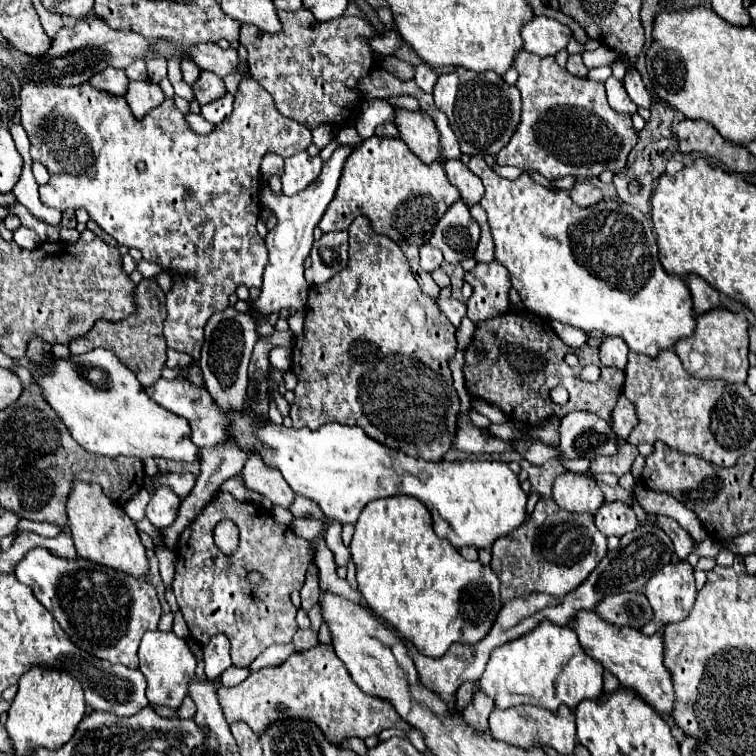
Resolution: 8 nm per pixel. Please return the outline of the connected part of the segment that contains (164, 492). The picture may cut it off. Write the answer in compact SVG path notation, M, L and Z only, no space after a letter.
M160 487L156 493L152 493L152 499L146 507L146 517L154 527L166 529L176 521L180 503L180 497L174 495L170 487Z

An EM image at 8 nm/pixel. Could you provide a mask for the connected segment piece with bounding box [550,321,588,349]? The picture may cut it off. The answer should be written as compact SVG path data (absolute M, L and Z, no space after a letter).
M552 321L550 325L552 325L552 329L556 331L556 335L558 335L564 343L568 343L572 349L582 347L582 345L588 341L588 335L586 335L582 329L564 325L564 323L560 323L560 321Z

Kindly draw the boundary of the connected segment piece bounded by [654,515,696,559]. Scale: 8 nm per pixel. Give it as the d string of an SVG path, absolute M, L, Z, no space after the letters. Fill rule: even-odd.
M654 515L654 517L656 517L658 527L664 529L664 531L670 535L670 539L672 539L672 543L674 543L674 549L680 551L678 557L680 557L680 559L686 559L686 557L694 551L696 541L678 525L678 521L674 521L674 519L670 519L670 517L664 517L664 515Z

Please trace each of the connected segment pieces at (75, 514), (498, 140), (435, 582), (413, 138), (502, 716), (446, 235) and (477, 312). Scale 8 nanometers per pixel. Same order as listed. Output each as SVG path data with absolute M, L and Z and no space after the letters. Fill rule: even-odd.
M84 481L72 483L72 491L66 503L66 513L68 513L68 529L80 557L100 565L110 565L118 571L124 571L136 577L146 575L148 571L146 549L140 543L134 521L124 513L120 505L112 503L102 493L102 487L98 483L84 483Z
M456 67L450 73L438 75L432 95L434 105L446 113L450 127L460 141L460 149L466 155L482 155L484 151L494 155L508 143L520 123L518 89L514 85L506 85L502 77L492 71L474 73L464 67Z
M398 495L368 503L356 521L350 553L356 565L358 589L366 603L374 613L392 623L400 637L412 641L418 651L428 657L442 657L456 641L480 641L490 631L496 613L502 607L498 579L492 567L482 565L480 561L466 561L448 539L440 539L432 531L432 515L428 515L428 509L416 497Z
M396 109L394 125L400 133L400 139L424 163L432 163L432 161L444 163L444 159L440 157L440 149L438 149L438 131L428 113L424 113L422 109L418 111Z
M532 705L512 707L510 711L500 711L494 707L488 723L494 739L506 741L510 745L518 745L518 747L550 745L564 755L570 755L576 745L576 723L574 723L574 711L570 707L558 707L556 713L550 713L542 707L532 707Z
M460 199L460 201L456 201L456 203L444 213L444 217L436 223L430 243L442 251L442 255L444 255L444 259L446 259L448 263L460 263L460 261L466 259L466 257L474 257L478 239L480 239L480 225L472 219L470 209L468 209L466 203Z
M476 263L474 269L466 271L464 279L473 287L472 297L466 305L468 317L474 323L508 311L510 277L500 263Z

